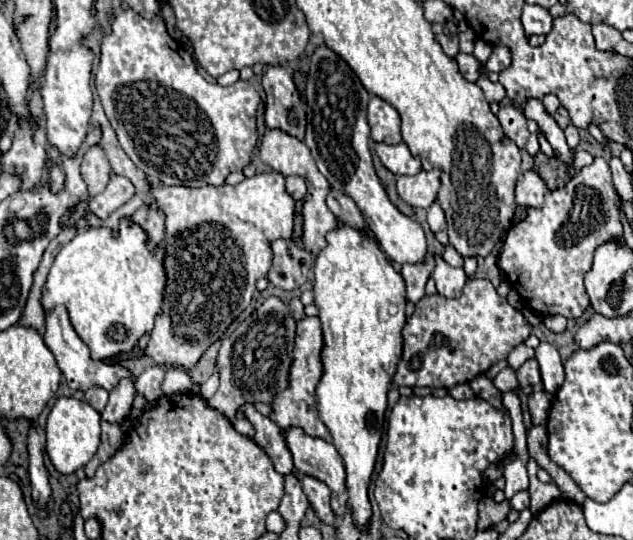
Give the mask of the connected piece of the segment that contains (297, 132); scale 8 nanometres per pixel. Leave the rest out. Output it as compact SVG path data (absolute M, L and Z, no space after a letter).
M271 66L263 72L263 90L267 94L263 114L265 124L303 140L307 120L293 76L283 66Z

